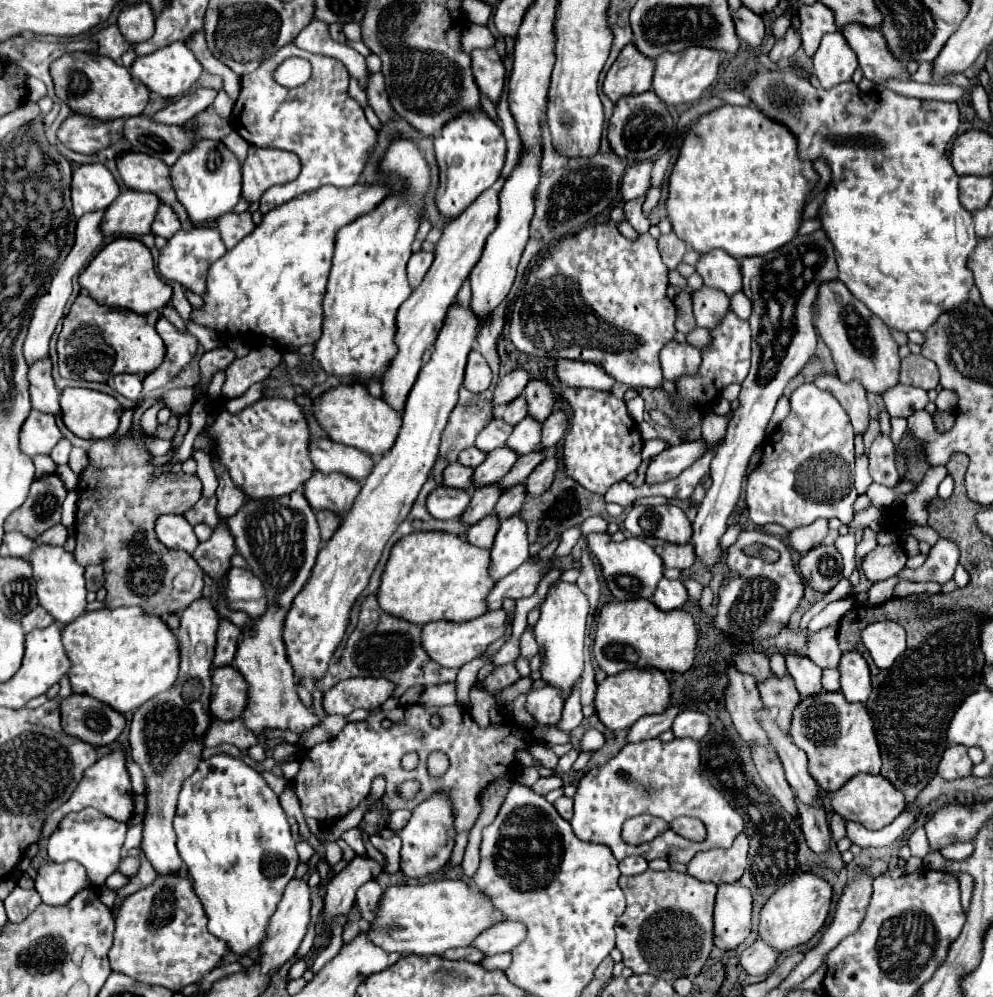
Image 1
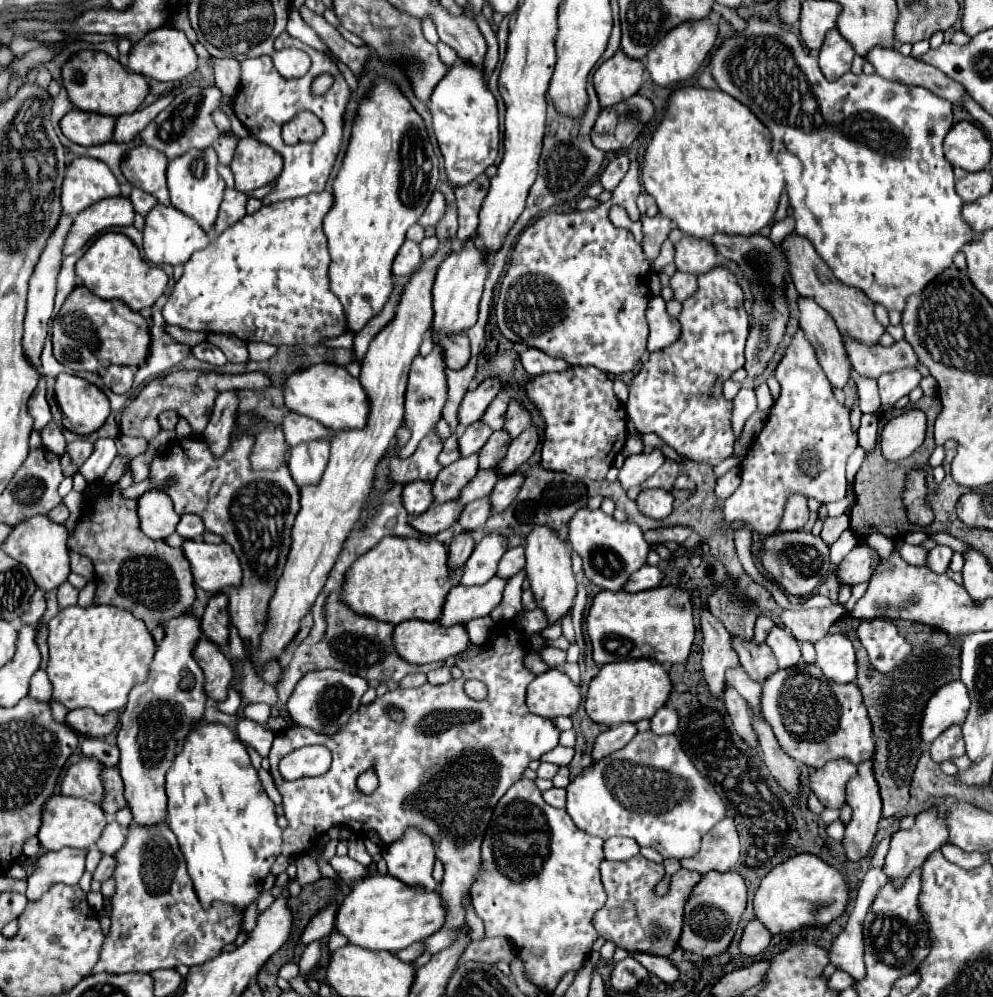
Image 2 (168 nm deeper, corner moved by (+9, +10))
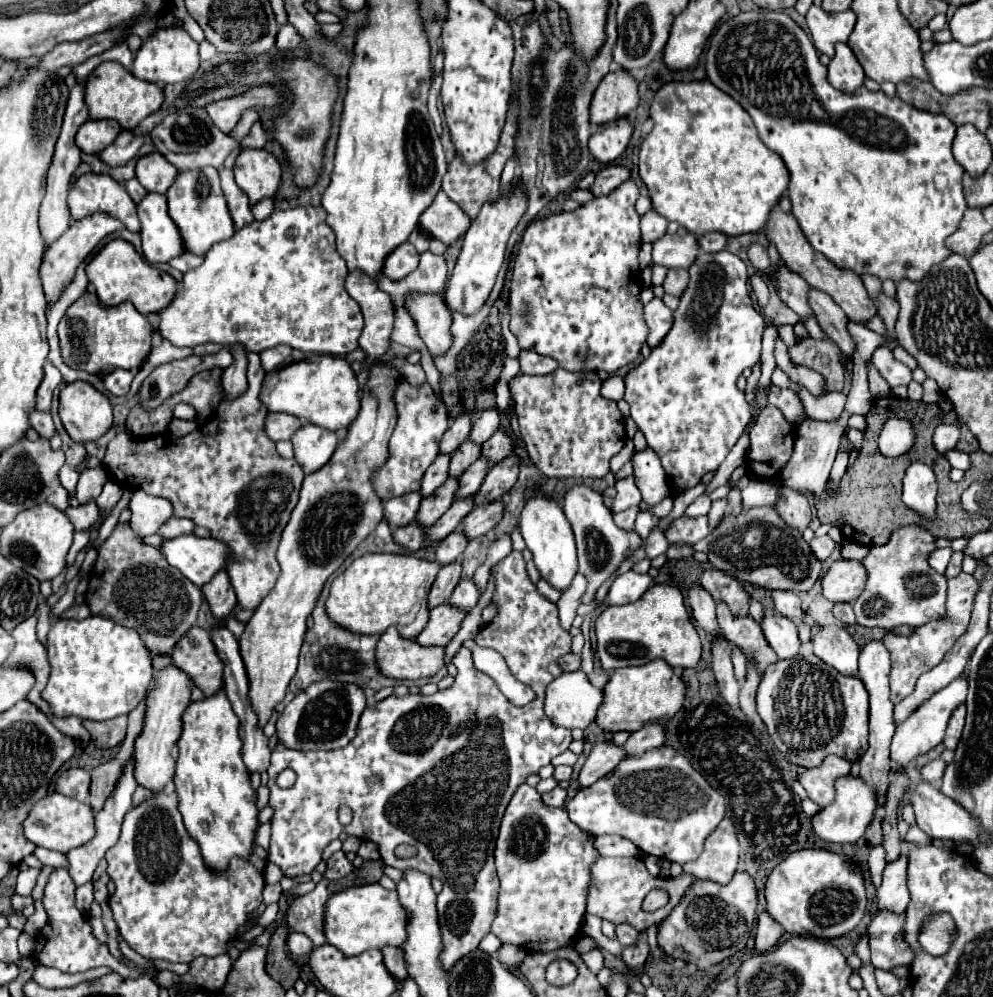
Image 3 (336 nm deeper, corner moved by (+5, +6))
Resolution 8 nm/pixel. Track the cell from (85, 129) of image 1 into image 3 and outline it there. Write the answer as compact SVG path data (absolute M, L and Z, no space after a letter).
M89 120L85 122L85 126L77 130L75 142L81 148L81 152L99 154L115 140L119 132L121 132L121 126L113 120Z

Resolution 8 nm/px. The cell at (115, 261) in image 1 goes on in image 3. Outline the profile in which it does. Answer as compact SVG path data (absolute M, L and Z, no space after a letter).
M111 240L109 244L103 246L99 254L93 256L93 260L85 268L89 282L95 286L97 298L105 306L115 306L119 302L131 302L141 314L151 314L151 312L161 312L167 308L177 292L177 282L171 278L167 272L161 272L147 264L137 250L125 242L125 240Z

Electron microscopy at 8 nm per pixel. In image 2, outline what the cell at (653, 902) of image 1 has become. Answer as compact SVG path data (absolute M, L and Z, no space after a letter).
M641 854L633 856L627 862L611 862L603 860L601 866L601 882L607 894L607 900L601 910L593 916L593 926L599 936L605 940L613 940L617 946L633 952L651 952L657 956L669 956L677 948L677 936L681 934L683 910L685 902L693 890L693 886L701 880L701 874L691 870L677 870L671 876L671 888L667 896L655 896L655 884L665 876L661 864L649 862Z

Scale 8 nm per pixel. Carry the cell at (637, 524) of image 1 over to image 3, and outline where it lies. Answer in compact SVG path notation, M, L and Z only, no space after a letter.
M647 448L645 452L635 452L633 462L635 462L635 472L633 472L635 484L641 490L645 504L655 506L667 496L671 496L665 470L661 468L659 456L651 448Z

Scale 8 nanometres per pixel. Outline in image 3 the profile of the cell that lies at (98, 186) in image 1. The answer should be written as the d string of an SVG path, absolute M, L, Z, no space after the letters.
M83 174L69 188L69 210L73 220L81 220L95 212L107 212L121 220L127 230L139 232L137 206L129 198L123 184L109 174Z

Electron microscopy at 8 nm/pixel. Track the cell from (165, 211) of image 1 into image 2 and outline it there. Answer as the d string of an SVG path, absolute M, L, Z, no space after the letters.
M133 188L133 190L131 190L129 200L133 202L135 212L139 212L139 214L143 214L143 216L157 204L157 200L155 200L151 194L147 194L147 192L139 190L139 188Z

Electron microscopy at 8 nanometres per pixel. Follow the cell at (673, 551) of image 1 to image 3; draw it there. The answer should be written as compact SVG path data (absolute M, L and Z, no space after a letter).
M681 516L675 518L665 530L665 538L669 544L695 544L707 534L709 534L707 516L697 516L697 518Z

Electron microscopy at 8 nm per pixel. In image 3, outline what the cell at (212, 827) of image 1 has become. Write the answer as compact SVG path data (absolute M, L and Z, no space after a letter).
M223 690L215 696L209 696L201 702L193 702L183 714L183 734L177 742L179 758L175 770L175 792L179 798L179 812L183 816L183 824L189 836L199 844L205 866L215 874L225 874L229 860L233 856L249 858L257 848L255 834L259 828L259 808L257 808L257 792L251 786L251 774L243 766L241 758L241 738L239 738L239 720L231 710L231 704Z

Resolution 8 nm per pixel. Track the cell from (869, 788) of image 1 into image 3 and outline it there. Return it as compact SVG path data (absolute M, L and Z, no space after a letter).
M829 756L825 762L817 768L805 770L801 774L799 782L807 790L809 798L817 802L821 808L829 806L835 798L835 780L841 776L847 776L851 770L851 762L841 758L841 756Z

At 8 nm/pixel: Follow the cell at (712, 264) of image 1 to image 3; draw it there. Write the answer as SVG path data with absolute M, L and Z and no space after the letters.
M665 234L653 244L653 262L667 268L689 268L697 260L697 238L693 234Z

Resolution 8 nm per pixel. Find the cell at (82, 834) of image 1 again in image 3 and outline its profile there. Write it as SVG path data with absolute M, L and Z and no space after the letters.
M53 792L53 794L47 794L43 800L39 800L33 806L27 820L23 822L23 828L25 828L25 836L35 846L67 854L71 848L83 846L85 842L89 842L89 838L93 838L93 834L95 834L95 812L85 802L77 802L75 798Z

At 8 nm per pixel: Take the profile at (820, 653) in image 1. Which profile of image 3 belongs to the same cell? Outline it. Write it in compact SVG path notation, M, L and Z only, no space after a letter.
M775 590L773 592L773 602L775 602L775 610L777 614L785 614L785 618L793 620L795 624L799 622L813 622L809 618L809 614L801 608L801 600L797 600L797 594L793 592L785 592L785 590Z

